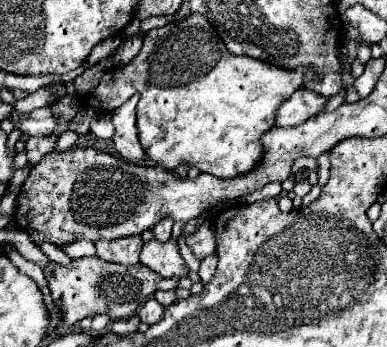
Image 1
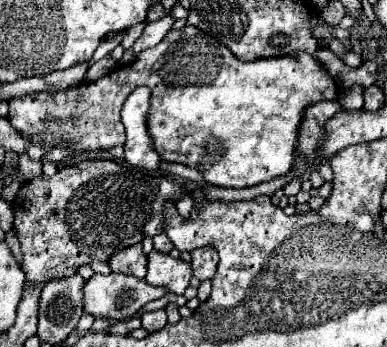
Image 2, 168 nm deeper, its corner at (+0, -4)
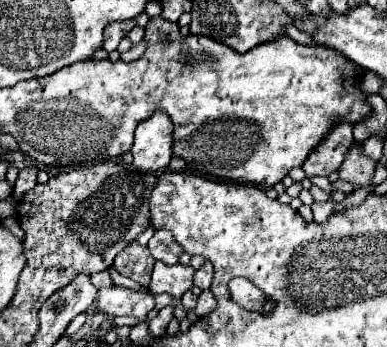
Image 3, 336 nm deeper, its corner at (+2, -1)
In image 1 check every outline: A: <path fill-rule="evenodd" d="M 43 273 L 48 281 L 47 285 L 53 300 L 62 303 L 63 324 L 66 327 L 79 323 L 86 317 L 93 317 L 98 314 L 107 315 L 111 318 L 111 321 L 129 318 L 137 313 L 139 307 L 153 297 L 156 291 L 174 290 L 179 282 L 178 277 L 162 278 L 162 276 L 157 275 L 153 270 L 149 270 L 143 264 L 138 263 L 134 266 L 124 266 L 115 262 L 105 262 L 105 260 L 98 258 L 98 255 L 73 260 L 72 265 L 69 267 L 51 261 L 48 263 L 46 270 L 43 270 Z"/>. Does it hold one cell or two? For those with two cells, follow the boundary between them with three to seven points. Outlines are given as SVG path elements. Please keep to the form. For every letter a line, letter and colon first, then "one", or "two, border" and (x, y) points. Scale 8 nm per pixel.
A: one

